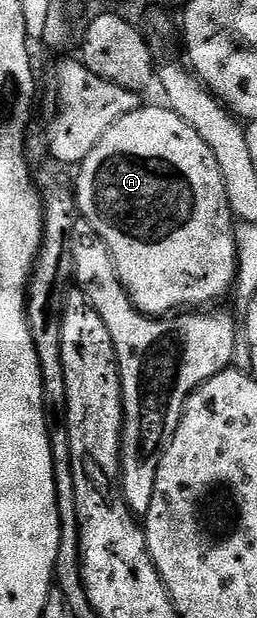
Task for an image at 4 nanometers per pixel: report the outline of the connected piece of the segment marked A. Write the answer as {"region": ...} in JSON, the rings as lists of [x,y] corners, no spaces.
{"region":[[[163,104],[160,106],[140,105],[139,109],[117,119],[105,132],[105,136],[101,136],[97,148],[93,148],[93,152],[89,152],[87,159],[78,167],[77,173],[79,173],[79,179],[76,180],[75,186],[73,185],[73,193],[82,221],[89,223],[97,232],[97,236],[101,236],[101,240],[105,240],[105,244],[113,256],[113,264],[117,268],[121,284],[127,289],[131,303],[139,311],[152,316],[171,316],[176,312],[190,311],[192,308],[210,307],[207,306],[210,302],[221,301],[230,290],[232,293],[237,282],[238,268],[235,248],[237,222],[232,215],[229,200],[226,198],[225,180],[222,179],[217,158],[188,119],[177,116],[174,110]]]}

